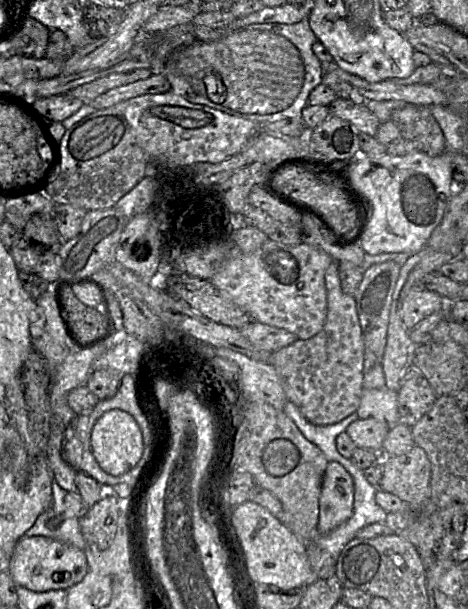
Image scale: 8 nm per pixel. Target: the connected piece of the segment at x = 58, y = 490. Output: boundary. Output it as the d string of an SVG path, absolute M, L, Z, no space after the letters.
M53 480L52 507L38 516L34 525L23 537L45 536L85 550L87 543L80 531L79 520L68 517L64 510L66 493L67 492Z

